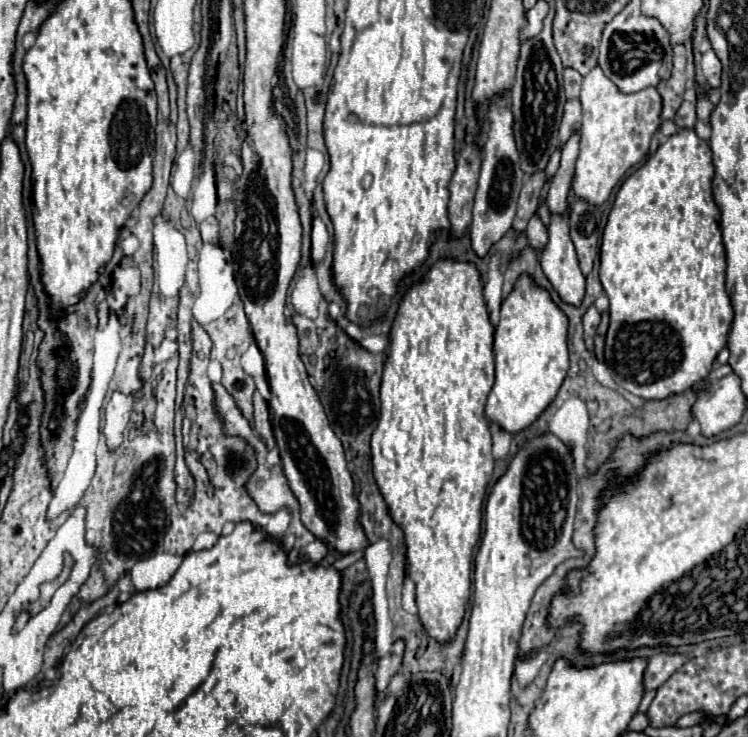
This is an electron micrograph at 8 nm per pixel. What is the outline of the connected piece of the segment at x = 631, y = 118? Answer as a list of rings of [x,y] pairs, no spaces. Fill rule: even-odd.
[[[600,66],[592,68],[582,82],[582,128],[580,128],[580,154],[576,160],[576,172],[572,190],[574,196],[600,206],[608,200],[614,186],[624,174],[640,164],[646,154],[654,132],[662,126],[662,98],[656,88],[644,88],[634,94],[622,94],[602,72]]]

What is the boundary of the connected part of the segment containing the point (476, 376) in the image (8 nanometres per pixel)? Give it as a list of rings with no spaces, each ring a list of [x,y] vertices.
[[[438,260],[436,266],[426,274],[426,280],[420,284],[412,286],[396,314],[392,334],[390,334],[390,356],[384,366],[384,376],[382,376],[382,390],[380,390],[380,402],[382,402],[382,412],[378,426],[372,434],[372,470],[374,470],[374,480],[380,488],[380,494],[384,496],[384,502],[388,504],[388,512],[392,520],[402,528],[404,532],[404,544],[406,544],[406,560],[408,560],[408,572],[410,578],[416,584],[416,606],[418,606],[418,616],[428,632],[438,642],[448,642],[452,636],[456,636],[458,626],[462,624],[466,604],[470,598],[470,568],[472,568],[472,552],[474,546],[480,540],[482,532],[482,504],[486,498],[486,490],[494,472],[494,458],[492,458],[492,436],[490,436],[490,424],[484,418],[484,404],[486,398],[492,390],[494,384],[494,356],[492,356],[492,340],[494,340],[494,326],[490,324],[486,300],[482,294],[482,280],[474,264],[470,262],[454,262],[454,260]]]

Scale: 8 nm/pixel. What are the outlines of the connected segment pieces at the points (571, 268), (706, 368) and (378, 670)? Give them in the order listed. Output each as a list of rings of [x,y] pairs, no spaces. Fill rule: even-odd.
[[[568,214],[552,216],[548,228],[548,246],[540,254],[540,266],[558,292],[558,296],[572,306],[580,306],[584,300],[584,276],[578,266],[576,250],[568,232]]]
[[[684,128],[670,136],[664,144],[658,146],[658,150],[636,170],[632,172],[622,186],[616,192],[616,200],[612,204],[608,224],[602,234],[602,244],[600,244],[600,284],[610,300],[610,328],[606,336],[606,366],[612,370],[612,378],[618,386],[624,390],[632,392],[634,396],[646,398],[646,400],[662,400],[672,394],[680,394],[690,390],[696,382],[708,376],[712,370],[712,362],[716,354],[726,346],[728,340],[728,330],[732,324],[732,306],[730,298],[724,288],[726,280],[726,254],[724,254],[724,244],[722,244],[722,232],[720,232],[720,210],[710,194],[710,168],[712,166],[712,150],[708,142],[696,136],[694,130]]]
[[[396,640],[390,648],[390,652],[386,656],[382,656],[376,666],[374,666],[374,674],[376,674],[376,690],[378,690],[378,704],[384,700],[384,690],[390,682],[390,678],[400,670],[400,662],[402,662],[402,654],[404,654],[404,642]]]

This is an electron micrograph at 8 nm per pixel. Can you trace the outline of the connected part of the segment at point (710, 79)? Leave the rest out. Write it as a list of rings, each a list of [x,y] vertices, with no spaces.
[[[708,50],[702,60],[700,60],[700,68],[704,72],[704,80],[710,88],[718,88],[720,86],[720,74],[722,74],[722,64],[716,56],[714,50]]]

